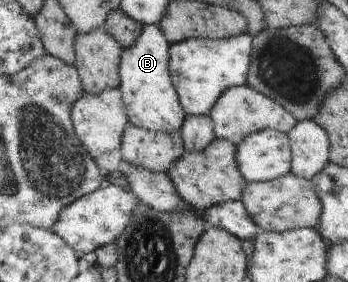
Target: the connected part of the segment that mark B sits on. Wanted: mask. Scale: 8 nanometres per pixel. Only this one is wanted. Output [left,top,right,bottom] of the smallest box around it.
[120,26,187,134]

